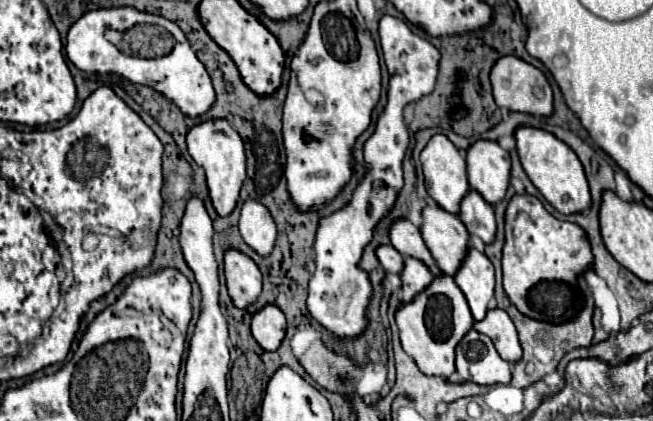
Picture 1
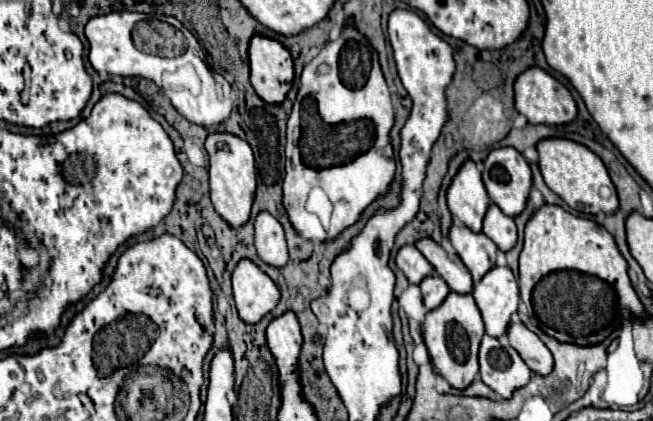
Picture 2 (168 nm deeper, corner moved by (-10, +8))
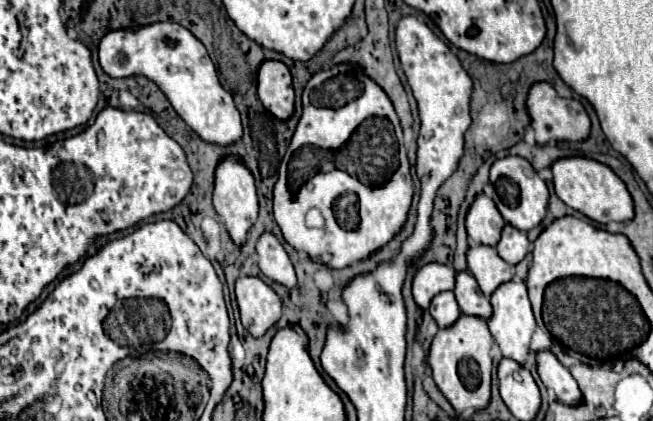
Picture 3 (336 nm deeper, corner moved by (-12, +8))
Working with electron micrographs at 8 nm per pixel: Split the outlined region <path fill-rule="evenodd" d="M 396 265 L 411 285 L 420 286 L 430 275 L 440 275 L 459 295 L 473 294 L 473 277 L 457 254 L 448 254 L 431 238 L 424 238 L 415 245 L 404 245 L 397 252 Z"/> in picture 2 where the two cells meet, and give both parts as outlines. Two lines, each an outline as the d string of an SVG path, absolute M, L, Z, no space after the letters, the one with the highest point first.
M431 238L421 239L415 246L432 263L436 274L446 281L451 292L459 295L473 294L472 274L457 254L448 254Z
M406 244L397 253L395 263L411 285L420 286L423 279L436 274L432 263L418 251L415 245Z

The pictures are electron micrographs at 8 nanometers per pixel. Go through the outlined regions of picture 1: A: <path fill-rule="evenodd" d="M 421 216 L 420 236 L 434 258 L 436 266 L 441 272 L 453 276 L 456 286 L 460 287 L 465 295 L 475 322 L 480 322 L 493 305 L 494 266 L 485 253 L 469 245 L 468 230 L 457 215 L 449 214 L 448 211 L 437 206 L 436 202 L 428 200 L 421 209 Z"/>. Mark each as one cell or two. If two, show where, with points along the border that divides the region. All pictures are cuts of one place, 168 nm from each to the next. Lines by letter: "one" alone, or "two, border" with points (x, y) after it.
A: two, border (469, 245), (466, 249), (466, 255), (453, 276)

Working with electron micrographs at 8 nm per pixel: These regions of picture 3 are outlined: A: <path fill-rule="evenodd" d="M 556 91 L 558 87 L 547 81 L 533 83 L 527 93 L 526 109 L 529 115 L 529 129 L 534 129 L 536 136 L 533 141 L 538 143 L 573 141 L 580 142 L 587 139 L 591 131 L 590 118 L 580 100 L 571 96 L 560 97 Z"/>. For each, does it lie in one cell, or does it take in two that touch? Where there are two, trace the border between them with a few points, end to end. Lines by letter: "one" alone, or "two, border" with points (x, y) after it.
A: one

